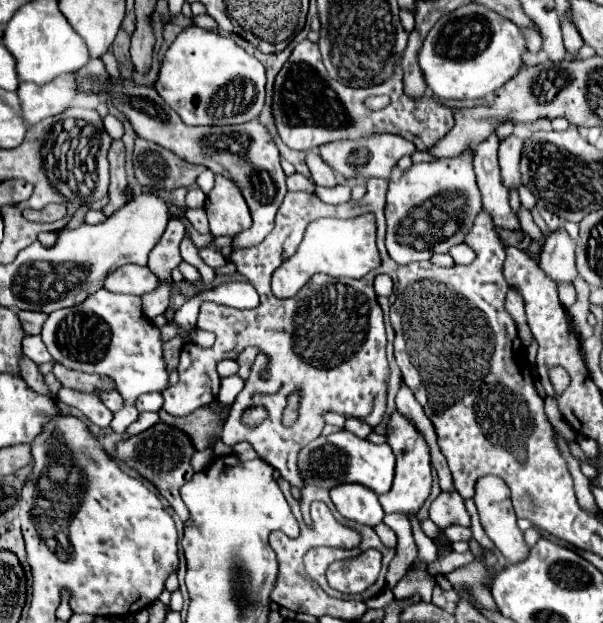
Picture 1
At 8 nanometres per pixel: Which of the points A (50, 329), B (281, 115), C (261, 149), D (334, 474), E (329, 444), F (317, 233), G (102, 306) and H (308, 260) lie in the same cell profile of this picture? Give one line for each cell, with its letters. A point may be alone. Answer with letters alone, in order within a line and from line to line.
A G
B
C
D E
F H

